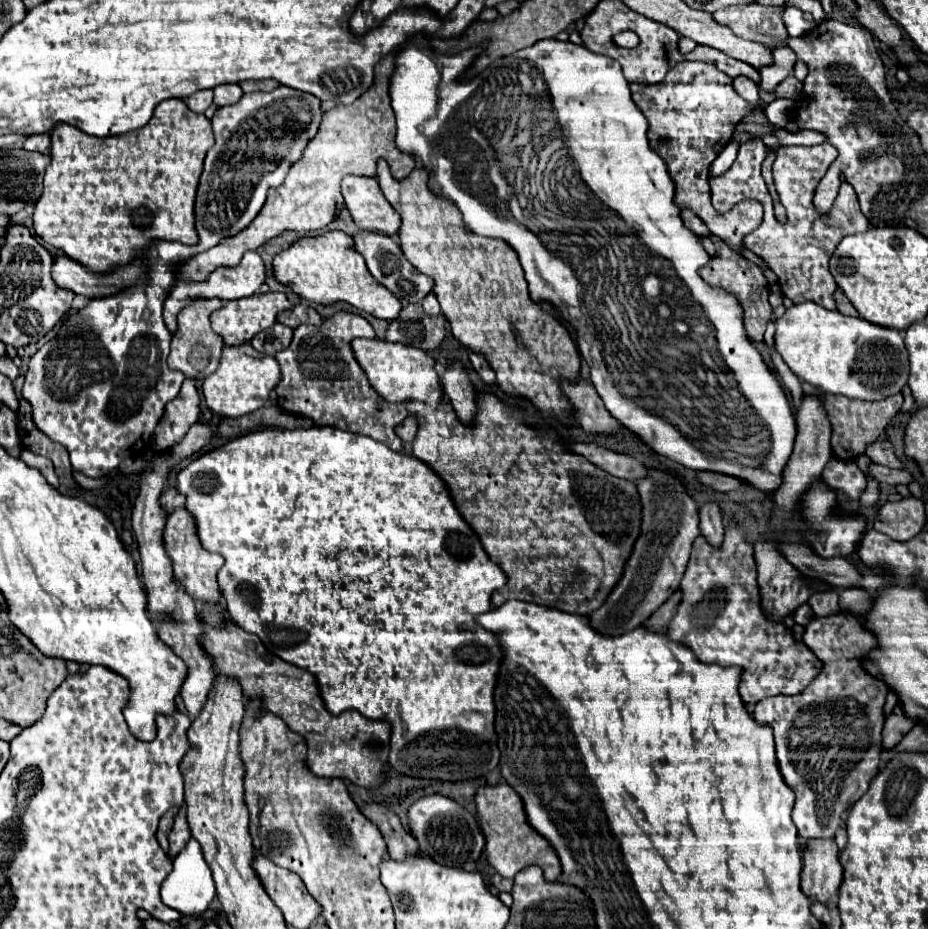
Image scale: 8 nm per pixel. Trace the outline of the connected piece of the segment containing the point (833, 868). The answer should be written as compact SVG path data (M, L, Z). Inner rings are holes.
M834 840L810 842L804 850L804 870L800 876L802 892L816 902L826 904L836 896L842 882L842 866Z

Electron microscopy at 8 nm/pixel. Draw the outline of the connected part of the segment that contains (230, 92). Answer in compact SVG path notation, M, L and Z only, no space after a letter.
M218 86L218 90L214 90L214 104L216 106L230 106L234 102L238 102L242 98L242 88L240 86Z

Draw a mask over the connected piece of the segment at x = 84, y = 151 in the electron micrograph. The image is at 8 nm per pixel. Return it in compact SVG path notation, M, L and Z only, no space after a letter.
M178 100L160 102L146 128L122 138L94 138L68 124L56 126L52 130L52 164L46 168L44 190L34 206L34 234L96 274L134 262L138 252L146 252L152 240L198 244L194 198L204 156L212 144L214 134L208 118L186 110L186 104Z

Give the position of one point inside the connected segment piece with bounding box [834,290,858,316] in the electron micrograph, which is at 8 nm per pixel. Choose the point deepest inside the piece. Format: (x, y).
(842, 303)

